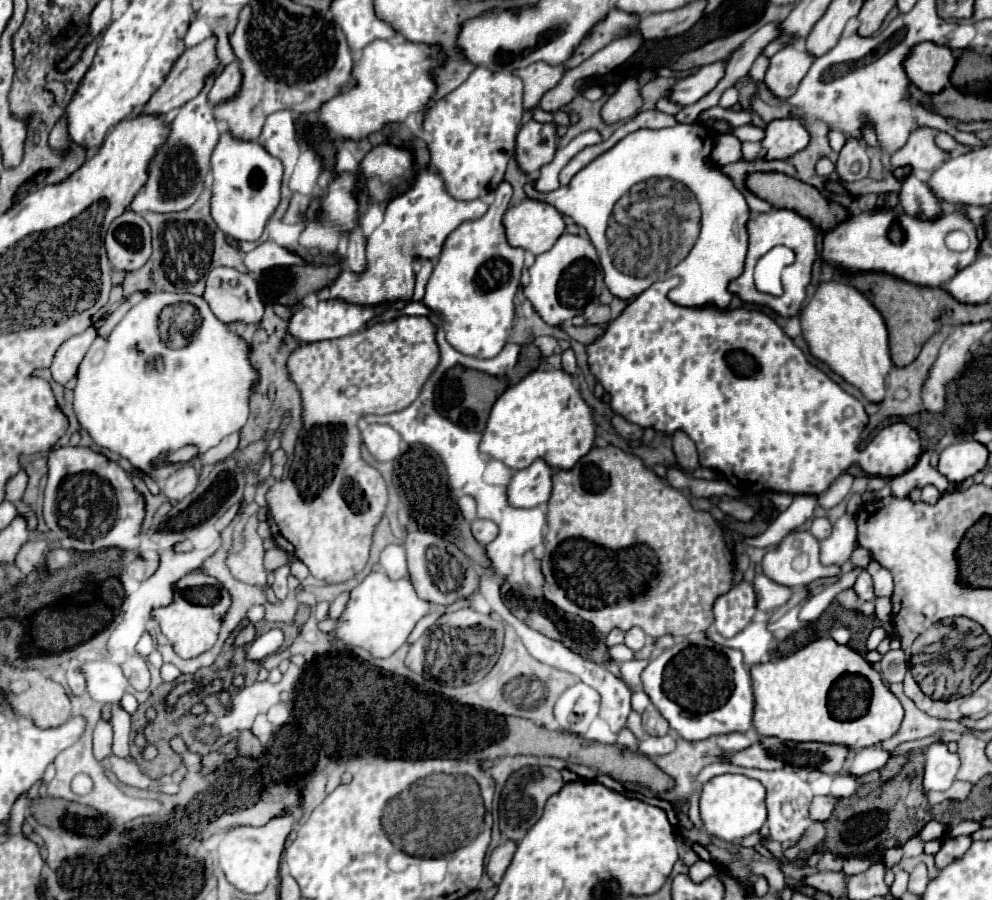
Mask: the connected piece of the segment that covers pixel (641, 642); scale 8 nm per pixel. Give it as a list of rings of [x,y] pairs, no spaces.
[[[631,628],[627,634],[625,634],[625,644],[631,648],[631,650],[641,650],[647,642],[647,636],[641,628]]]

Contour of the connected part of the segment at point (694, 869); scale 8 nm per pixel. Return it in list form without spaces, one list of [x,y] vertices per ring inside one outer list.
[[[697,860],[697,862],[689,868],[689,878],[691,878],[693,882],[703,882],[703,880],[707,880],[709,876],[715,876],[715,874],[717,874],[715,866],[713,866],[711,862],[707,862],[707,860]]]

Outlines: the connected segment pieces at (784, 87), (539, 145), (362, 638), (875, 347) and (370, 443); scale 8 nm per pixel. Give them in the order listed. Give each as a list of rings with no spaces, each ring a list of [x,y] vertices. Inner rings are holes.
[[[793,42],[781,52],[777,52],[771,58],[771,66],[765,74],[765,84],[781,100],[789,100],[789,96],[797,90],[799,82],[803,80],[803,76],[807,74],[809,66],[815,60],[815,56],[811,56],[805,48],[797,48],[797,46],[803,44]]]
[[[529,120],[527,124],[521,126],[519,134],[517,134],[517,160],[519,160],[519,166],[525,174],[535,174],[541,166],[549,164],[555,156],[555,150],[557,150],[557,130],[555,130],[555,124],[551,122],[535,122],[535,120]]]
[[[371,572],[357,588],[351,590],[351,600],[333,634],[349,646],[369,650],[375,658],[389,658],[407,642],[411,630],[429,612],[429,608],[431,604],[417,596],[409,578],[391,580],[385,572]]]
[[[831,280],[817,286],[817,292],[809,304],[803,306],[799,318],[809,352],[825,362],[845,382],[859,388],[869,402],[883,402],[885,376],[893,362],[889,356],[885,322],[873,304],[851,284]]]
[[[369,424],[363,430],[363,442],[369,452],[379,460],[395,460],[401,454],[401,436],[391,426],[385,424]]]

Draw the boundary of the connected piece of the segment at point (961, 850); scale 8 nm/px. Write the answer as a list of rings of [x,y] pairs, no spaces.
[[[955,836],[955,838],[951,838],[949,842],[945,842],[943,848],[941,848],[941,850],[937,852],[937,856],[935,856],[937,868],[945,868],[945,866],[951,864],[953,860],[961,858],[961,856],[969,850],[971,844],[973,844],[971,836]]]

